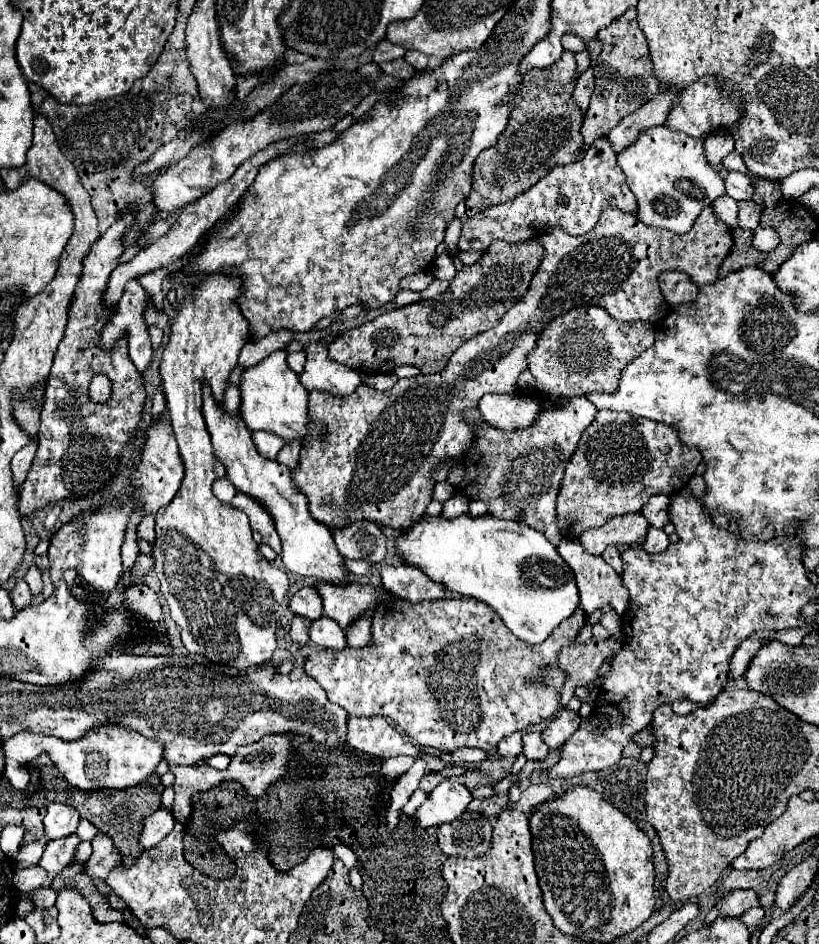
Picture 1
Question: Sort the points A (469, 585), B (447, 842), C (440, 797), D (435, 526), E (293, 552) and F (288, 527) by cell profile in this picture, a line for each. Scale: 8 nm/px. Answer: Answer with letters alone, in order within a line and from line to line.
A D
B
C
E F

